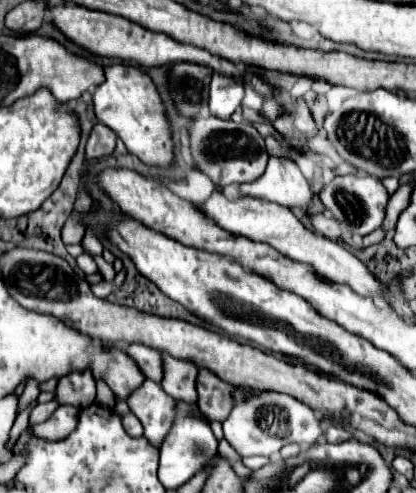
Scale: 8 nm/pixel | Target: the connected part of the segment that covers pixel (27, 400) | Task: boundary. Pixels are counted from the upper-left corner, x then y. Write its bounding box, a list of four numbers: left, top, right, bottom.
[17,380,39,414]

